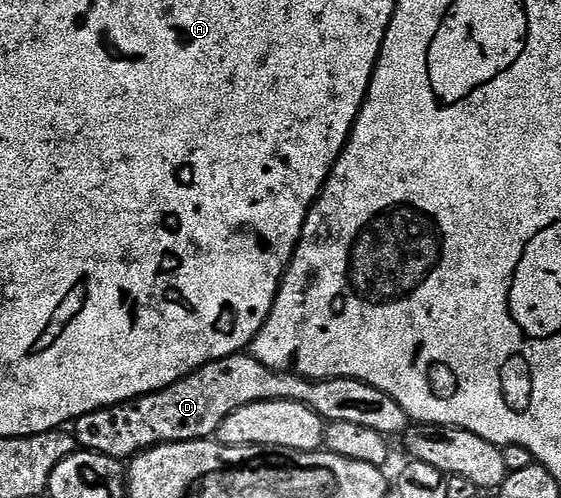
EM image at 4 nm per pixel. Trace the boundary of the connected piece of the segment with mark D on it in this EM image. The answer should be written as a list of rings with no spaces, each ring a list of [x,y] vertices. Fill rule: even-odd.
[[[239,352],[204,364],[198,370],[191,370],[176,384],[157,390],[154,394],[88,412],[73,423],[72,433],[83,451],[129,460],[143,450],[151,450],[153,446],[213,439],[220,424],[232,416],[236,408],[264,400],[292,400],[312,408],[312,412],[325,418],[327,423],[361,424],[364,428],[373,428],[387,436],[402,436],[408,429],[404,408],[400,408],[400,404],[396,404],[388,392],[380,392],[380,388],[372,388],[355,378],[315,380],[273,370],[260,364],[253,353]]]

